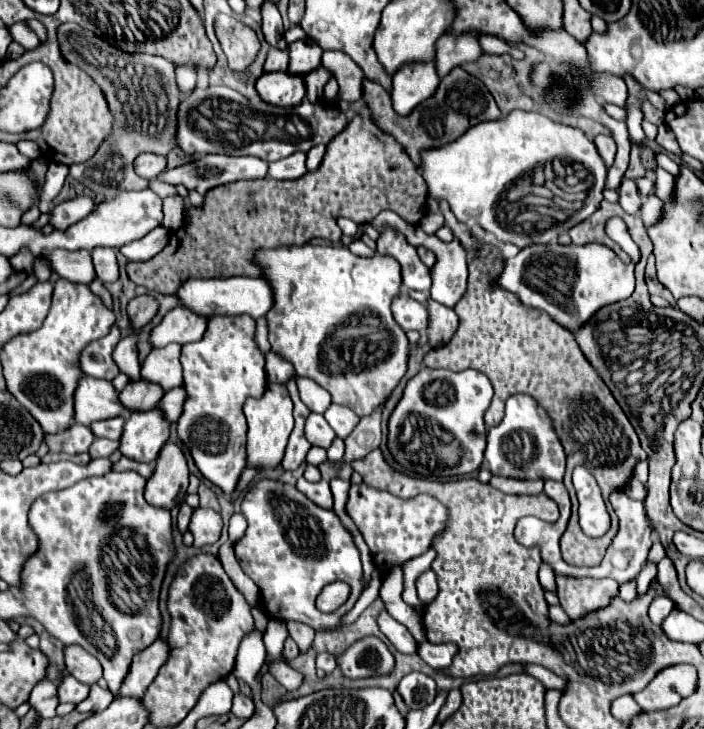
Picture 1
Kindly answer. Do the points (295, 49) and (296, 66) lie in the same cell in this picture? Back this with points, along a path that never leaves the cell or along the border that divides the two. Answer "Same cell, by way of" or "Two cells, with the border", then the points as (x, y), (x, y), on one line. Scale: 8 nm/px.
Same cell, by way of (296, 58)

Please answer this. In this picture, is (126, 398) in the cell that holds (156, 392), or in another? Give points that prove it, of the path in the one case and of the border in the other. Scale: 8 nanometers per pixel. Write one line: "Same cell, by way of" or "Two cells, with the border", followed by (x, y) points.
Same cell, by way of (139, 405)

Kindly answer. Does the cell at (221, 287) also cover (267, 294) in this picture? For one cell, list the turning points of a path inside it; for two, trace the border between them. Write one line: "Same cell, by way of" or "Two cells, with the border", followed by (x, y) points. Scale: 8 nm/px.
Same cell, by way of (262, 291)

